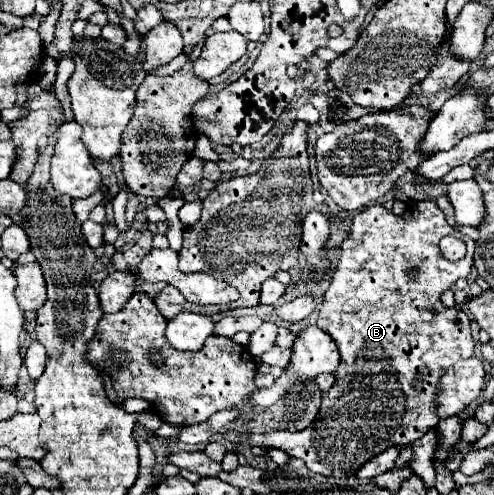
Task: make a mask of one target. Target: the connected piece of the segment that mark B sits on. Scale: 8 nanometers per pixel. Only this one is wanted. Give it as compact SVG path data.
M430 199L414 203L402 215L394 215L382 205L372 205L354 215L350 235L342 243L338 267L324 293L316 323L338 345L342 361L336 371L336 383L322 395L320 411L310 427L298 433L274 431L270 435L245 435L250 445L282 449L290 457L302 459L306 467L318 475L352 477L362 463L370 461L384 449L396 443L416 441L428 429L436 429L440 417L436 417L434 405L440 373L444 373L448 365L474 355L468 315L448 309L440 301L440 295L450 289L456 279L470 275L474 241L470 237L462 237L468 251L458 263L450 263L438 249L440 239L446 235L456 235L456 231L446 223L440 207Z

